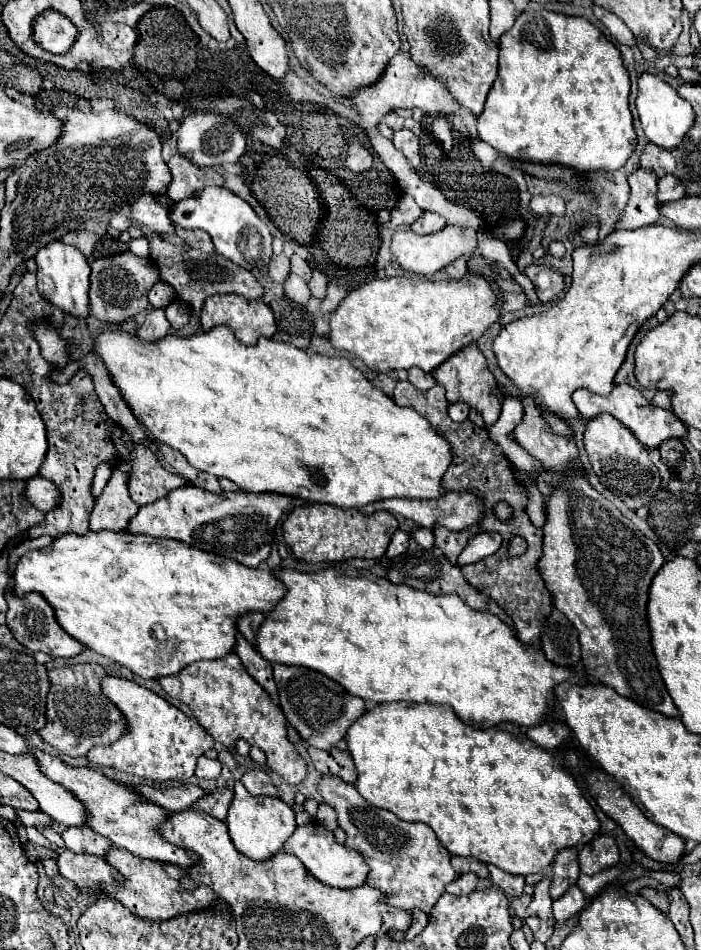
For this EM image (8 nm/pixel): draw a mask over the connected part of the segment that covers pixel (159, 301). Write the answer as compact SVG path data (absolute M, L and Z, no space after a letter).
M159 281L151 291L149 291L149 303L153 309L165 309L169 303L175 301L175 289L163 281Z

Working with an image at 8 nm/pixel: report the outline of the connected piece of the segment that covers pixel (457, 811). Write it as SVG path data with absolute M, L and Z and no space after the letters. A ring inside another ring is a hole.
M387 703L387 705L377 705L373 711L363 713L347 731L347 749L357 765L359 777L357 777L357 791L375 807L383 807L391 813L395 813L399 819L405 821L423 821L427 823L439 837L439 841L443 843L443 847L451 853L451 855L459 855L459 857L467 857L473 855L477 857L481 863L491 863L507 873L515 873L515 875L529 875L529 873L541 873L543 869L547 869L553 859L555 853L563 847L575 847L575 845L585 845L589 841L593 841L593 837L599 831L599 819L595 815L595 809L589 805L589 801L585 799L583 791L579 789L577 781L563 769L563 765L559 763L559 759L555 755L549 755L545 749L541 749L537 743L533 743L531 739L527 739L527 735L523 735L519 731L517 725L509 725L509 723L499 723L493 725L489 729L473 729L471 725L463 723L449 705L431 705L431 703Z

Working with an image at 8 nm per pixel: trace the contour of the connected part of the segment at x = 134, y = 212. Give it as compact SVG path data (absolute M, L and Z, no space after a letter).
M141 197L131 207L131 219L149 227L151 231L157 231L159 235L175 235L173 223L169 221L169 209L159 205L157 197Z

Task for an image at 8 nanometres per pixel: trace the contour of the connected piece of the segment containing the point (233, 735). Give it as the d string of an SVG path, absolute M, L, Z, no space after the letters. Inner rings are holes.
M235 653L213 661L191 663L179 673L163 677L159 681L171 697L187 703L199 723L213 735L215 741L223 743L229 751L235 749L237 739L245 739L249 745L257 745L259 749L263 749L267 757L267 767L279 773L287 783L297 785L307 777L305 759L287 739L285 715L267 697L265 689L247 673Z

